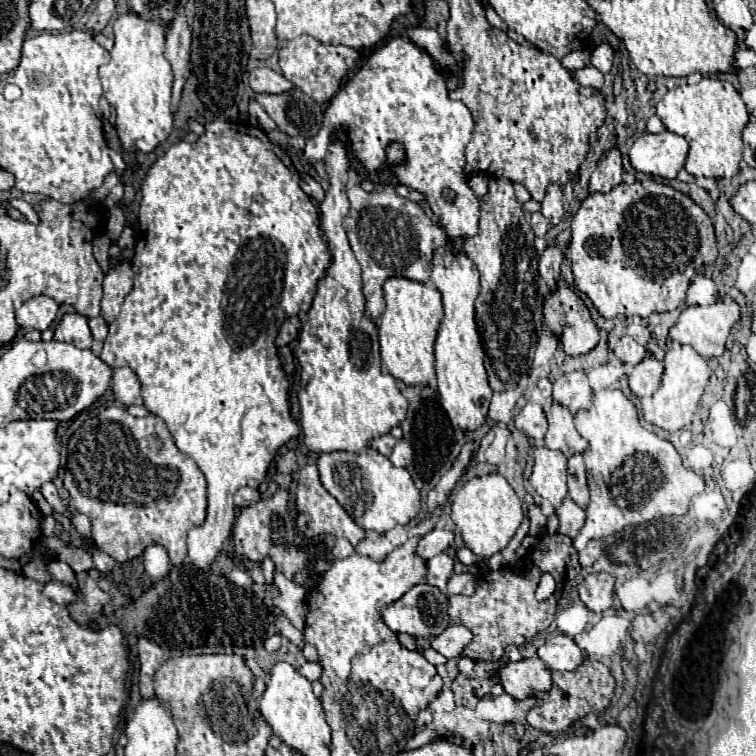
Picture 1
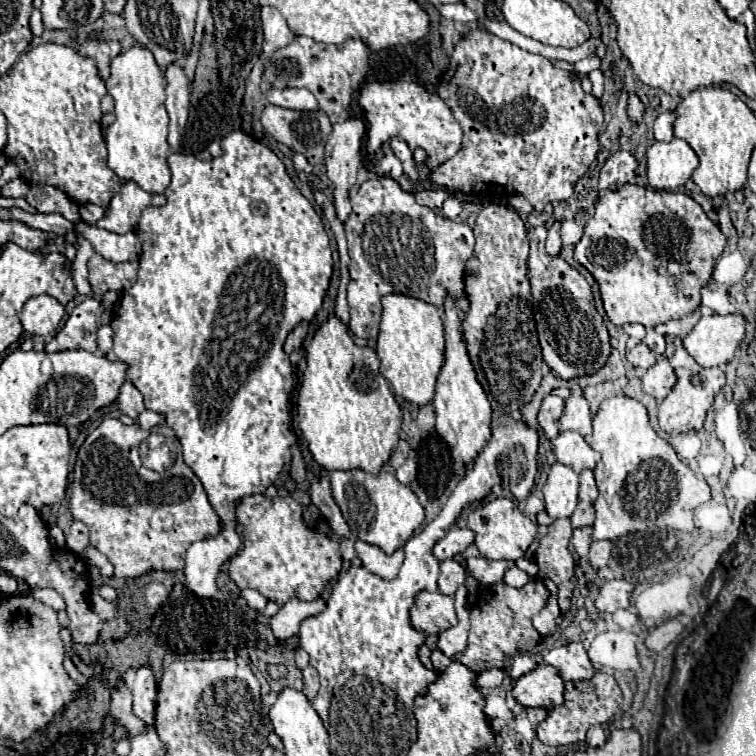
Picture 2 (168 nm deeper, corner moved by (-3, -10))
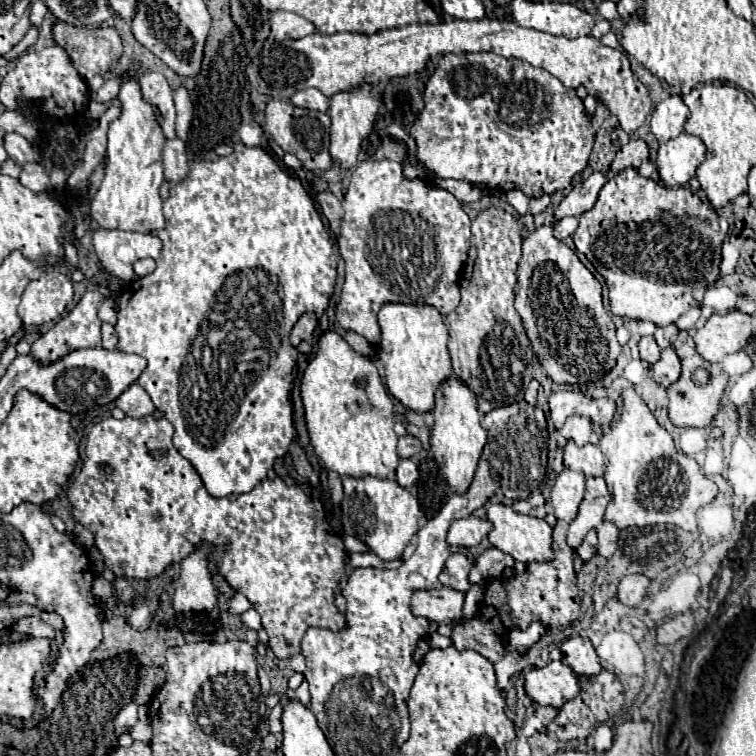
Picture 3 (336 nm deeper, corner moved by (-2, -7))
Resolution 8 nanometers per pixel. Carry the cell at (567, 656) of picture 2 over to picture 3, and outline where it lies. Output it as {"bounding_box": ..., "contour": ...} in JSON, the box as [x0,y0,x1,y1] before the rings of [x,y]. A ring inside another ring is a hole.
{"bounding_box":[550,637,602,677],"contour":[[[588,637],[566,639],[560,647],[556,647],[550,653],[550,657],[572,667],[576,675],[588,675],[590,677],[590,675],[598,675],[602,671],[598,655],[596,655]]]}

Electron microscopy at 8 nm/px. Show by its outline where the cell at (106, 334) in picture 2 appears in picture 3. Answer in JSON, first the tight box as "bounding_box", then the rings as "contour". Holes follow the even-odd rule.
{"bounding_box":[102,323,118,349],"contour":[[[102,323],[102,347],[104,349],[116,349],[118,335],[116,329],[110,323]]]}

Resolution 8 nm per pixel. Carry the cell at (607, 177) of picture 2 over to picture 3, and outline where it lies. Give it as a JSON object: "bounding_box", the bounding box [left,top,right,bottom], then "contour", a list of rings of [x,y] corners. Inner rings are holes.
{"bounding_box":[610,139,648,173],"contour":[[[644,139],[630,141],[628,145],[620,147],[620,151],[616,153],[616,157],[612,161],[610,171],[612,173],[620,173],[620,171],[624,171],[628,167],[638,169],[644,159],[648,159],[648,145],[646,145],[646,141]]]}

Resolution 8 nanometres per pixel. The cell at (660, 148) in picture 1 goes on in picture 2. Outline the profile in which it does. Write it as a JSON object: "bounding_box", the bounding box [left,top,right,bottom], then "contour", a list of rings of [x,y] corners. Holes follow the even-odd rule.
{"bounding_box":[647,138,699,190],"contour":[[[679,138],[671,142],[655,142],[647,148],[647,180],[655,190],[677,190],[681,188],[699,160],[693,148]]]}

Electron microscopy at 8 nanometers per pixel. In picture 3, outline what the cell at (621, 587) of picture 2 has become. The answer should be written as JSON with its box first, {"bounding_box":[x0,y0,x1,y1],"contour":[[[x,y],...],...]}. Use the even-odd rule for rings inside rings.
{"bounding_box":[618,575,650,607],"contour":[[[628,575],[620,581],[620,587],[618,587],[618,599],[628,605],[628,607],[636,607],[642,603],[644,595],[646,595],[646,589],[650,585],[650,579],[646,575]]]}

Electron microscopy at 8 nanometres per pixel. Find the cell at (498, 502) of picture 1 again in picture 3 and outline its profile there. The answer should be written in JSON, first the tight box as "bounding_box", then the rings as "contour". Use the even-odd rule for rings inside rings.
{"bounding_box":[486,505,552,563],"contour":[[[492,505],[486,511],[486,519],[494,523],[494,529],[488,533],[490,545],[514,557],[514,561],[530,563],[530,561],[552,561],[552,527],[544,519],[536,519],[530,515],[522,515],[512,511],[508,505]]]}

